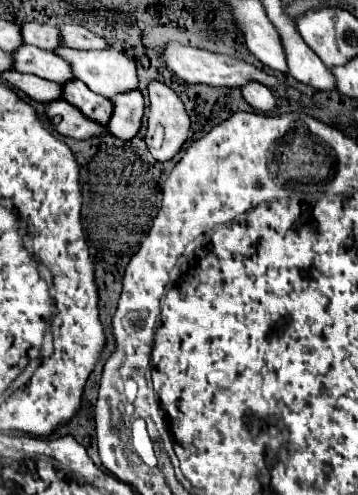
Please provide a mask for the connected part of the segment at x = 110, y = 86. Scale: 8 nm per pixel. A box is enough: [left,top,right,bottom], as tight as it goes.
[56,48,138,98]

